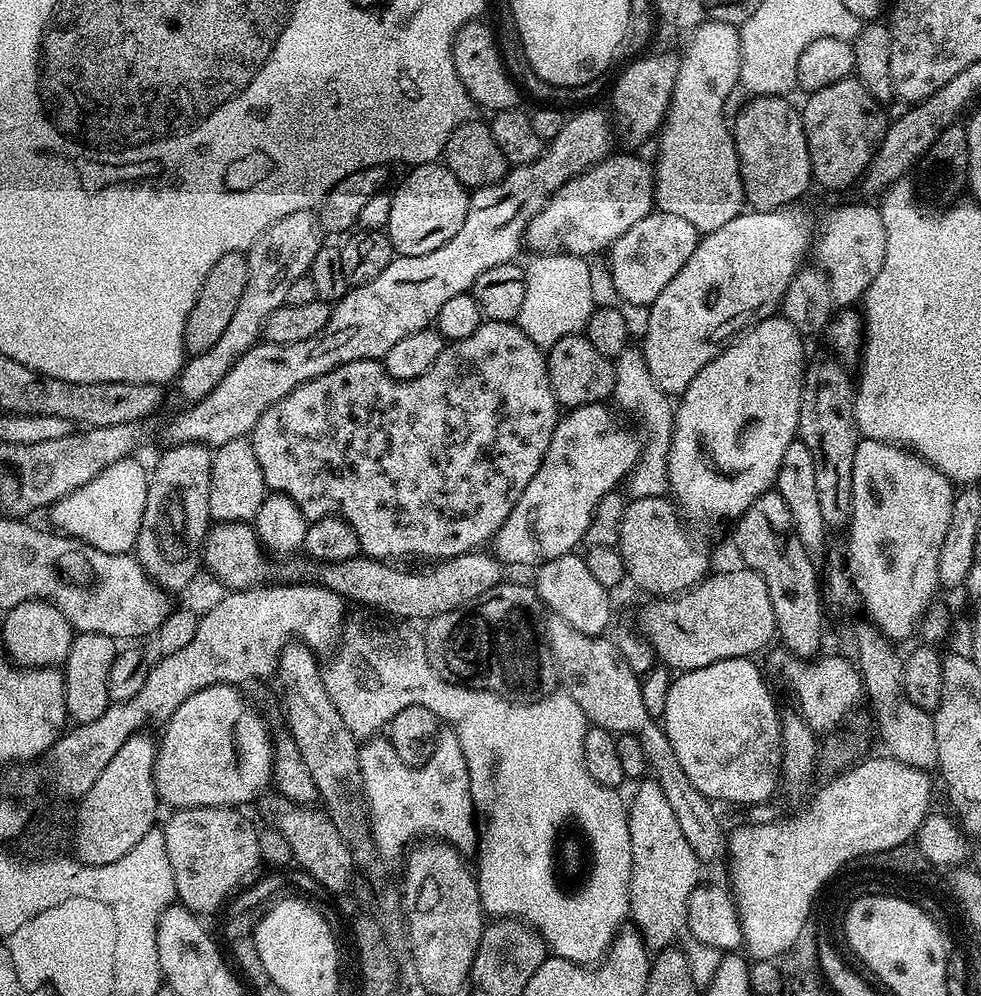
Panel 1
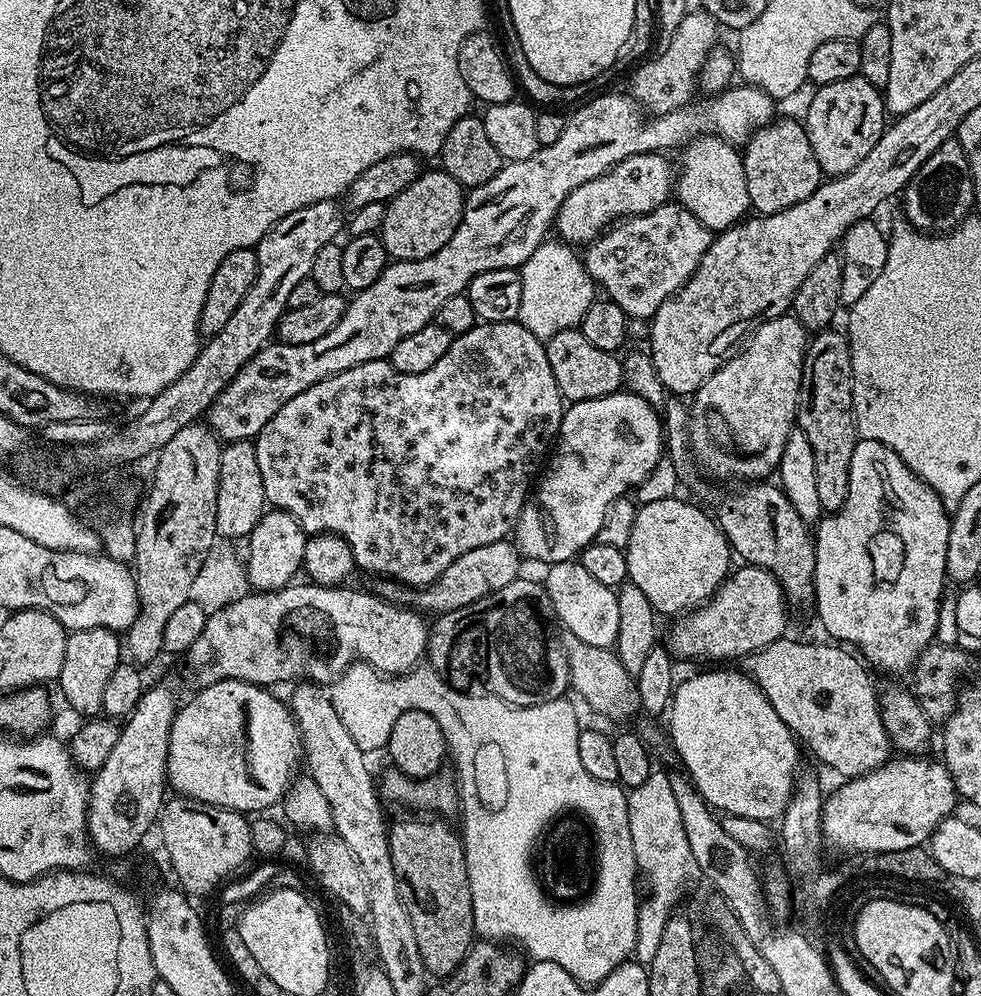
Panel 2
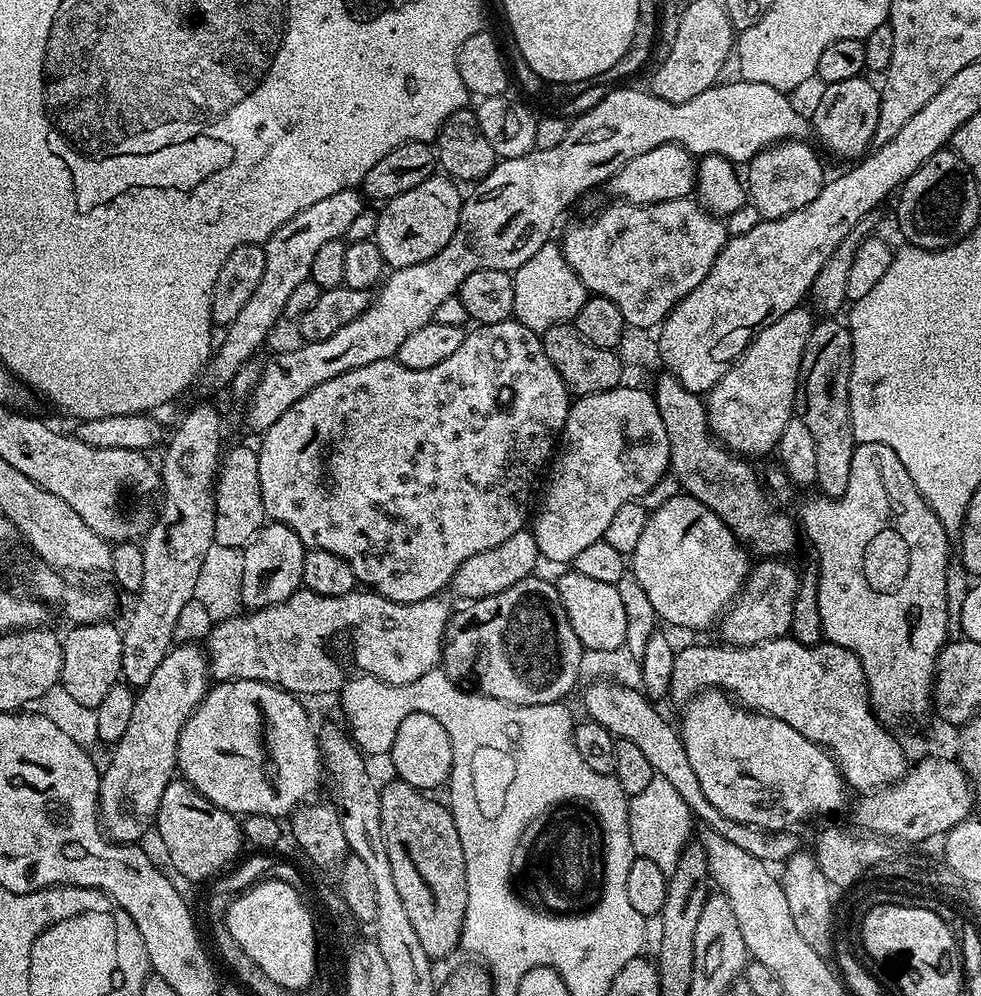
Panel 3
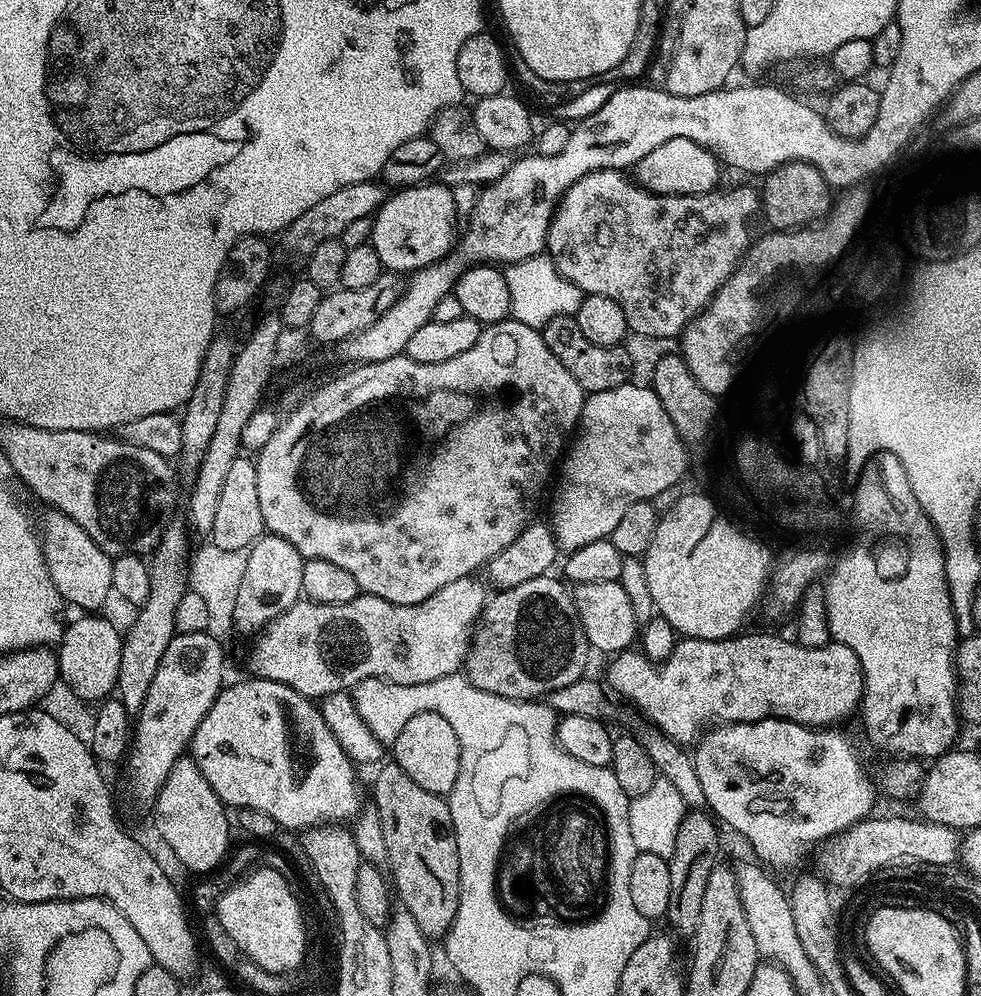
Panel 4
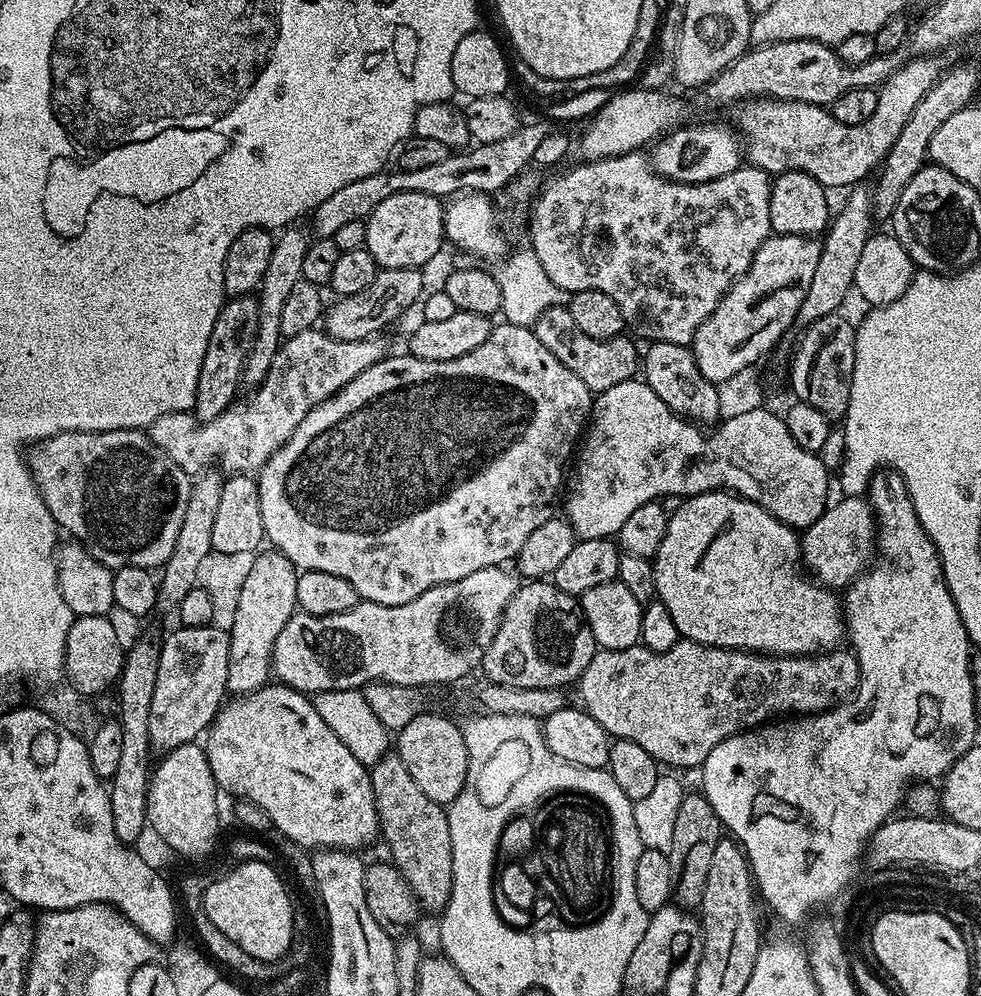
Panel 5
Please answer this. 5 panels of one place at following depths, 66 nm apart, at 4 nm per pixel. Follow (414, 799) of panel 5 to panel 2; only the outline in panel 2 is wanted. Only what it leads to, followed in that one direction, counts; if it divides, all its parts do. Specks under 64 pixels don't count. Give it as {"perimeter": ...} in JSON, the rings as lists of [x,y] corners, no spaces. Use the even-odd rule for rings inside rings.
{"perimeter":[[[424,818],[428,820],[404,820],[401,824],[393,823],[388,830],[388,845],[392,851],[392,861],[394,862],[394,874],[398,878],[398,890],[401,898],[404,899],[406,910],[410,914],[410,926],[414,926],[414,938],[418,941],[418,954],[422,954],[422,962],[426,970],[433,977],[443,978],[453,972],[455,968],[466,958],[466,954],[474,943],[474,906],[470,898],[470,878],[466,874],[466,858],[464,857],[464,841],[461,833],[455,827],[452,828],[440,818]]]}

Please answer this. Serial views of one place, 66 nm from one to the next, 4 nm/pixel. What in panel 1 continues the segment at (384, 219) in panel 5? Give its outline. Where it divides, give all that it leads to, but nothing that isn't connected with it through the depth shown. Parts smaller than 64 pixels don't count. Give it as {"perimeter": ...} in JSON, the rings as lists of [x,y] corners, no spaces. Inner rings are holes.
{"perimeter":[[[443,163],[418,164],[400,185],[391,193],[390,218],[386,229],[392,251],[396,256],[417,256],[438,250],[466,222],[469,189]]]}

